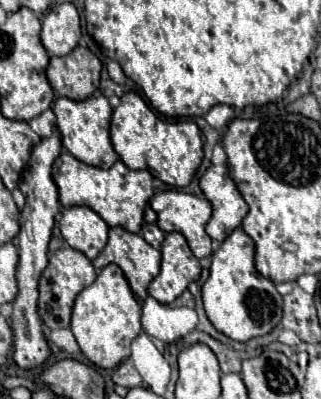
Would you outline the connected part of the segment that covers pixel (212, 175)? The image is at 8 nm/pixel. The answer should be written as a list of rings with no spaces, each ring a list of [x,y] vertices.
[[[211,165],[201,177],[201,191],[213,207],[213,215],[205,231],[213,241],[223,243],[225,237],[241,225],[243,217],[247,215],[247,203],[229,177],[227,165]]]

